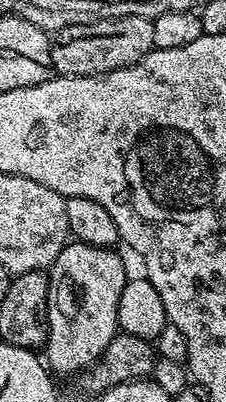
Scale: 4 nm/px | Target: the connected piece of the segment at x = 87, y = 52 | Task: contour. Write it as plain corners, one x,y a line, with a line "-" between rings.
113,17
91,25
69,25
57,30
50,42
54,73
63,77
97,77
135,65
154,48
153,26
149,17

